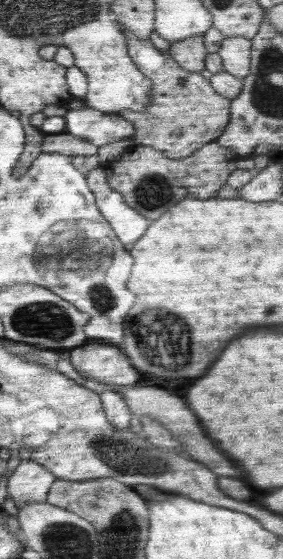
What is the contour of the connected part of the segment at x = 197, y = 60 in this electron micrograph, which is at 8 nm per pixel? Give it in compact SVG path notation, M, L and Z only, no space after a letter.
M196 35L177 43L170 43L169 54L182 68L200 73L205 69L204 61L208 52L203 43L203 35Z

